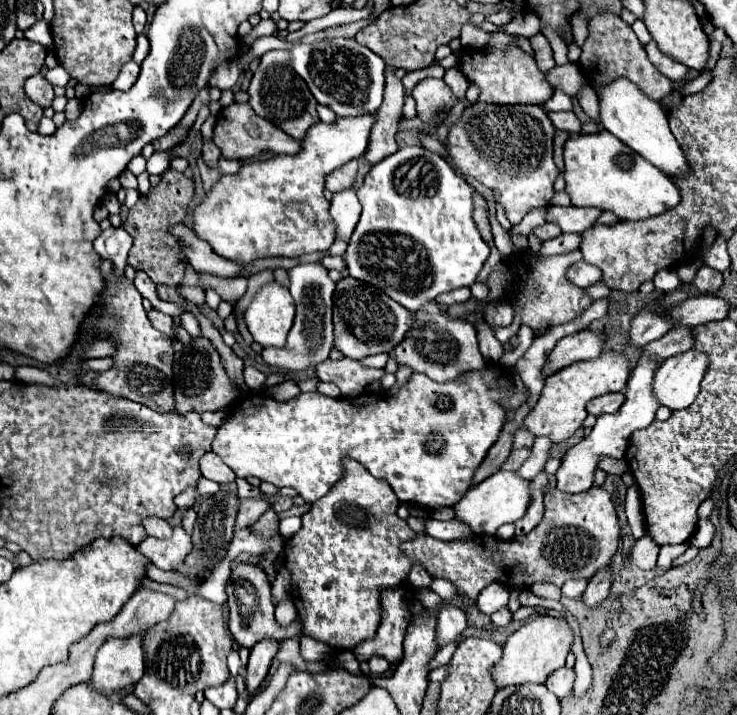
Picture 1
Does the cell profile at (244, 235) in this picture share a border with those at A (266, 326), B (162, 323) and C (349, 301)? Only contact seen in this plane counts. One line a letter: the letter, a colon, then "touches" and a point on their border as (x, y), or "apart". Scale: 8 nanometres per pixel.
A: apart
B: apart
C: apart

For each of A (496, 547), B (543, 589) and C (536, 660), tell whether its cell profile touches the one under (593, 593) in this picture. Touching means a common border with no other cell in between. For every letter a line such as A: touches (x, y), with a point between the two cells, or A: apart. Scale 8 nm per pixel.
A: touches (598, 570)
B: apart
C: apart

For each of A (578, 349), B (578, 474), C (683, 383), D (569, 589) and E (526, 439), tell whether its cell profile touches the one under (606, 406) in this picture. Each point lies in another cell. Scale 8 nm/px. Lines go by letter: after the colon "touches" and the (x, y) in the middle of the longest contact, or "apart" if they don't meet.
A: apart
B: touches (618, 410)
C: apart
D: apart
E: apart

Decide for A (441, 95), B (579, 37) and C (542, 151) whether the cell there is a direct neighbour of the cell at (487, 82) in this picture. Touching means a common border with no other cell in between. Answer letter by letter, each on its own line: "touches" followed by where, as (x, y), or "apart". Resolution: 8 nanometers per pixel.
A: apart
B: apart
C: touches (509, 104)

